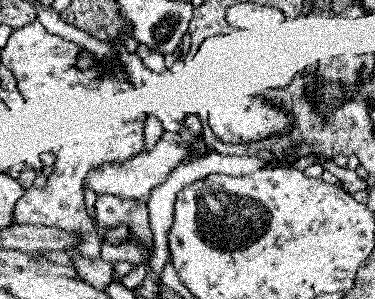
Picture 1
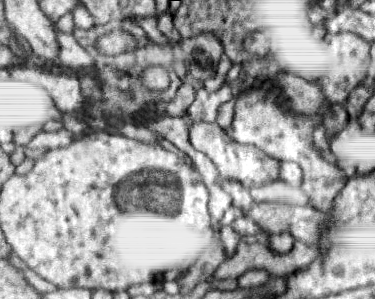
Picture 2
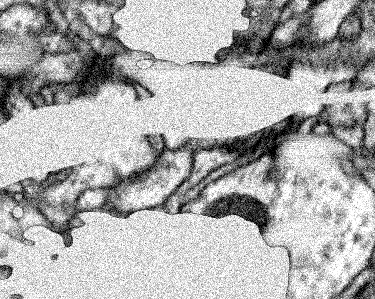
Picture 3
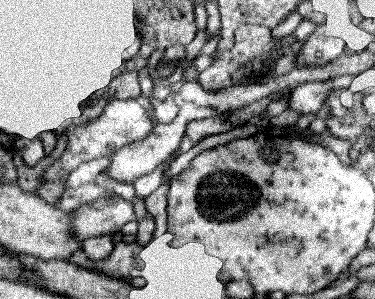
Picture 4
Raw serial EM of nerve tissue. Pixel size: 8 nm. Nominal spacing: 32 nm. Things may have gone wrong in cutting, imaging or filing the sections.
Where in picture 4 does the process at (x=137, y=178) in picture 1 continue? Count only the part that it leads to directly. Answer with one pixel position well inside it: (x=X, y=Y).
(x=138, y=160)

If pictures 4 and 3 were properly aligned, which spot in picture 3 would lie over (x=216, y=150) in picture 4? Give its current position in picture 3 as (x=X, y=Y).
(x=223, y=179)

